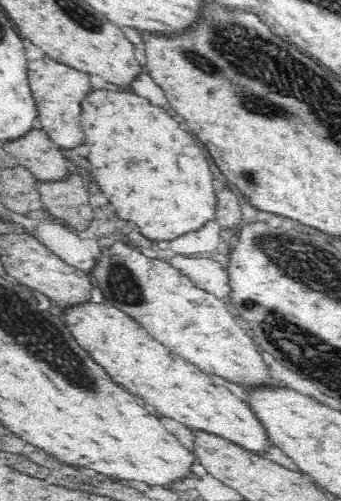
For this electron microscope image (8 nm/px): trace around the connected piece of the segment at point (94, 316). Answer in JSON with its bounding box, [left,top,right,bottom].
[62,302,275,458]

